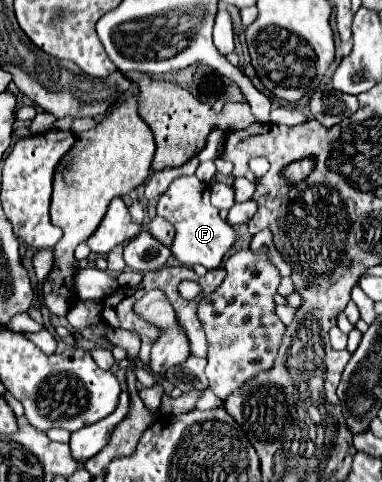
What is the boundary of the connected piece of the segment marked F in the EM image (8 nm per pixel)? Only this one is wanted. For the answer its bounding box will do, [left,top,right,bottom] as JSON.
[157,175,237,271]

